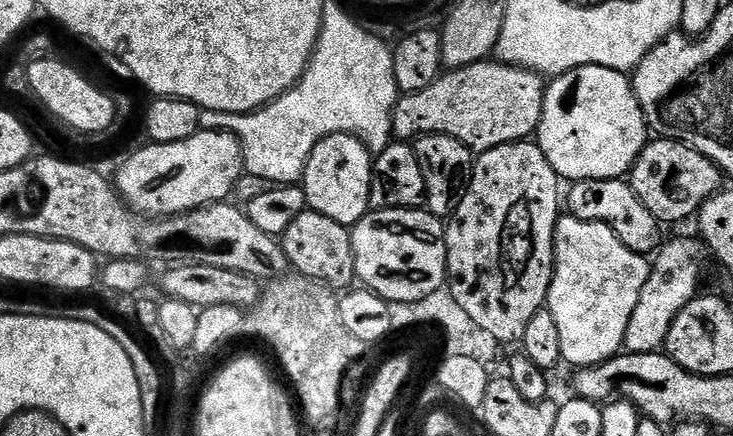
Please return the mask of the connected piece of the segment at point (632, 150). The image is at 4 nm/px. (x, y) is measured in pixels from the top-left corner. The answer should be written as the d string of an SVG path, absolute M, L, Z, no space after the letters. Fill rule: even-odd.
M582 66L570 70L565 76L555 77L547 85L542 118L535 130L534 140L561 181L619 180L627 177L649 139L650 129L642 114L642 106L634 94L631 79L625 73L606 66Z

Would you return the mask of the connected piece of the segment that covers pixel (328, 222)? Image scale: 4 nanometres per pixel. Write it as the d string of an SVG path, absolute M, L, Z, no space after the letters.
M305 210L284 231L282 247L289 265L308 280L317 280L333 290L348 290L357 279L352 233L345 225L334 222L334 218L326 218L326 214Z

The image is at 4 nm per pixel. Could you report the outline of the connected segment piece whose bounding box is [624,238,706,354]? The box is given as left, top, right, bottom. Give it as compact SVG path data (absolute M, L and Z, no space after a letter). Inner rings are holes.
M696 238L661 243L651 261L652 269L646 278L646 286L642 286L642 294L638 294L638 306L634 306L634 314L630 314L630 326L626 326L624 348L627 351L646 354L659 352L664 348L674 318L678 318L678 314L682 314L682 310L701 291L704 256L706 257L705 245Z

